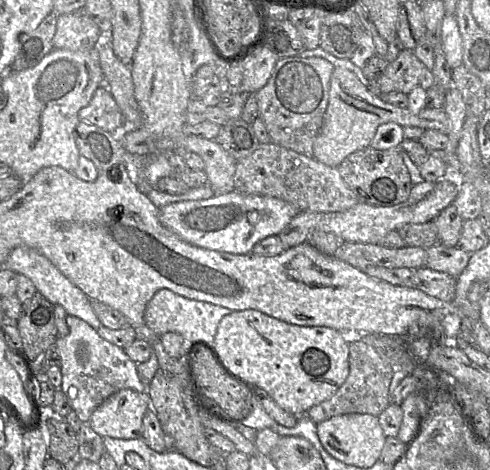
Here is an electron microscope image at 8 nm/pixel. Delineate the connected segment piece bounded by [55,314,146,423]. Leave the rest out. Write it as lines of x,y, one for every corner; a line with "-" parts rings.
67,315
66,322
70,329
69,334
59,337
55,343
61,359
60,390
66,395
72,410
83,423
88,423
94,410
121,389
146,392
146,387
140,380
137,364
122,348
103,339
96,329
76,316

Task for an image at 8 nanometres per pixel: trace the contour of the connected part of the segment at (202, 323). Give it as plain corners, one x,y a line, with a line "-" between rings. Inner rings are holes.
169,289
158,290
148,302
145,312
145,325
158,337
167,332
180,334
189,343
204,340
213,343
220,320
232,310
212,303
183,297

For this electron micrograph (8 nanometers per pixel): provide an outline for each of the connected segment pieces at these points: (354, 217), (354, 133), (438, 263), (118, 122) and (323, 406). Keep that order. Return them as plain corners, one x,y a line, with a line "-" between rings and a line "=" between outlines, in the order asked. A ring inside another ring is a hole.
451,176
437,181
422,181
413,185
410,195
402,203
394,206
373,206
359,202
341,212
299,212
279,233
286,249
307,242
313,232
333,233
344,242
379,244
390,231
405,224
421,224
433,221
445,208
454,202
458,192
458,179
=
335,67
330,78
329,100
322,127
313,144
313,157
337,168
351,153
370,146
377,128
394,122
402,127
414,126
433,129
445,134
450,132
450,121
443,109
424,107
418,113
386,103
364,86
357,76
344,67
=
441,242
429,247
427,250
426,267
445,272
457,277
468,264
470,253
459,246
446,246
=
105,83
96,89
90,102
79,110
78,117
80,121
108,132
122,131
123,115
=
352,340
349,345
349,372
343,384
329,399
308,409
307,415
314,423
333,416
361,413
378,416
390,405
390,384
394,368
378,352
361,340

